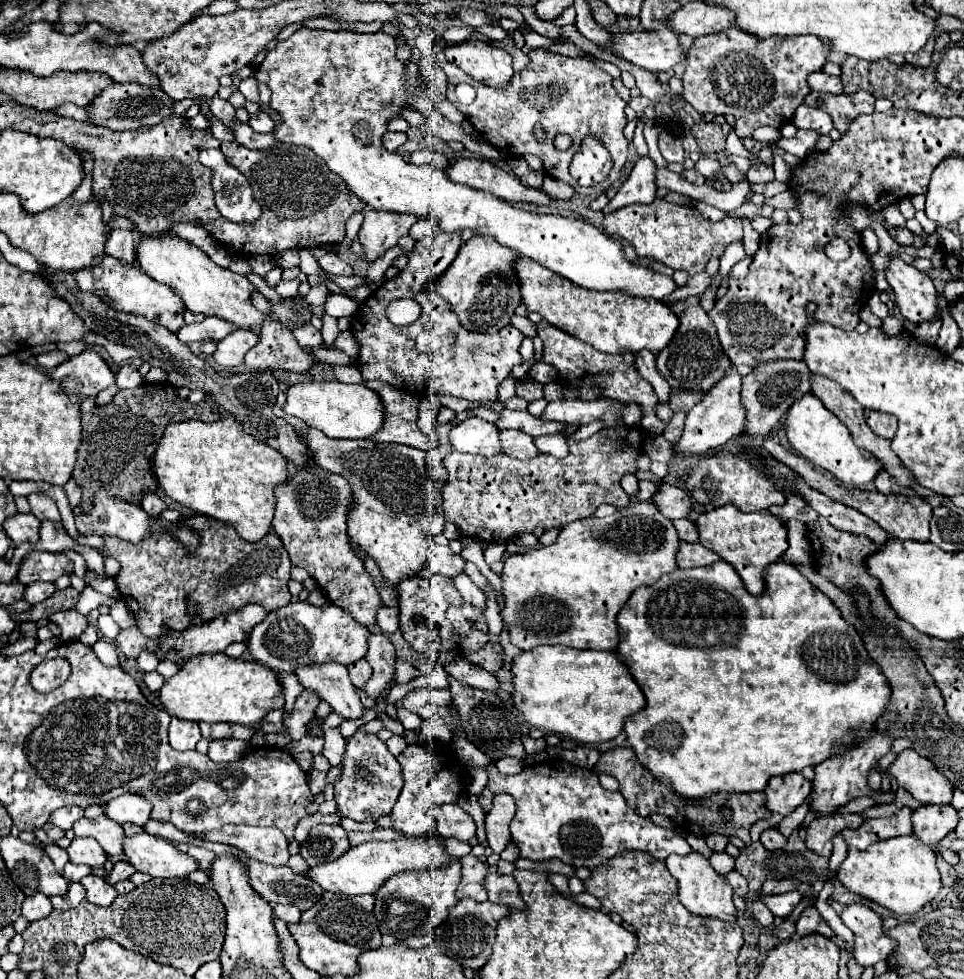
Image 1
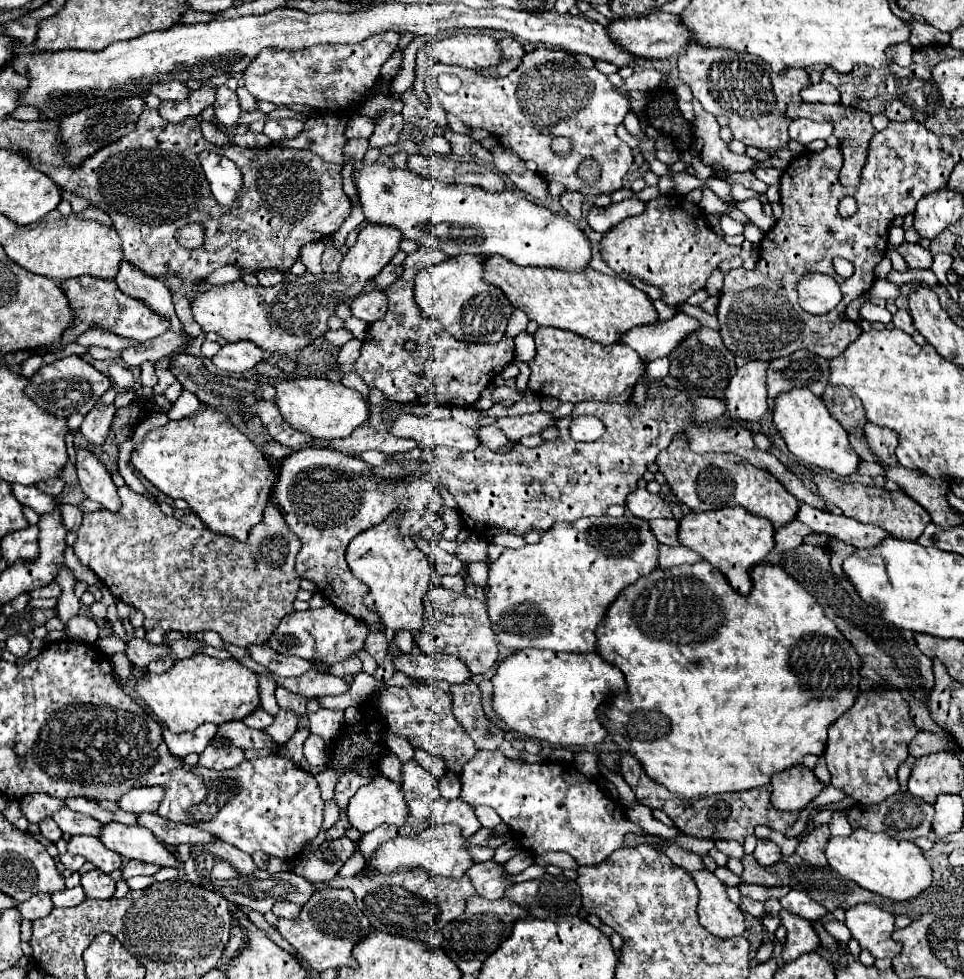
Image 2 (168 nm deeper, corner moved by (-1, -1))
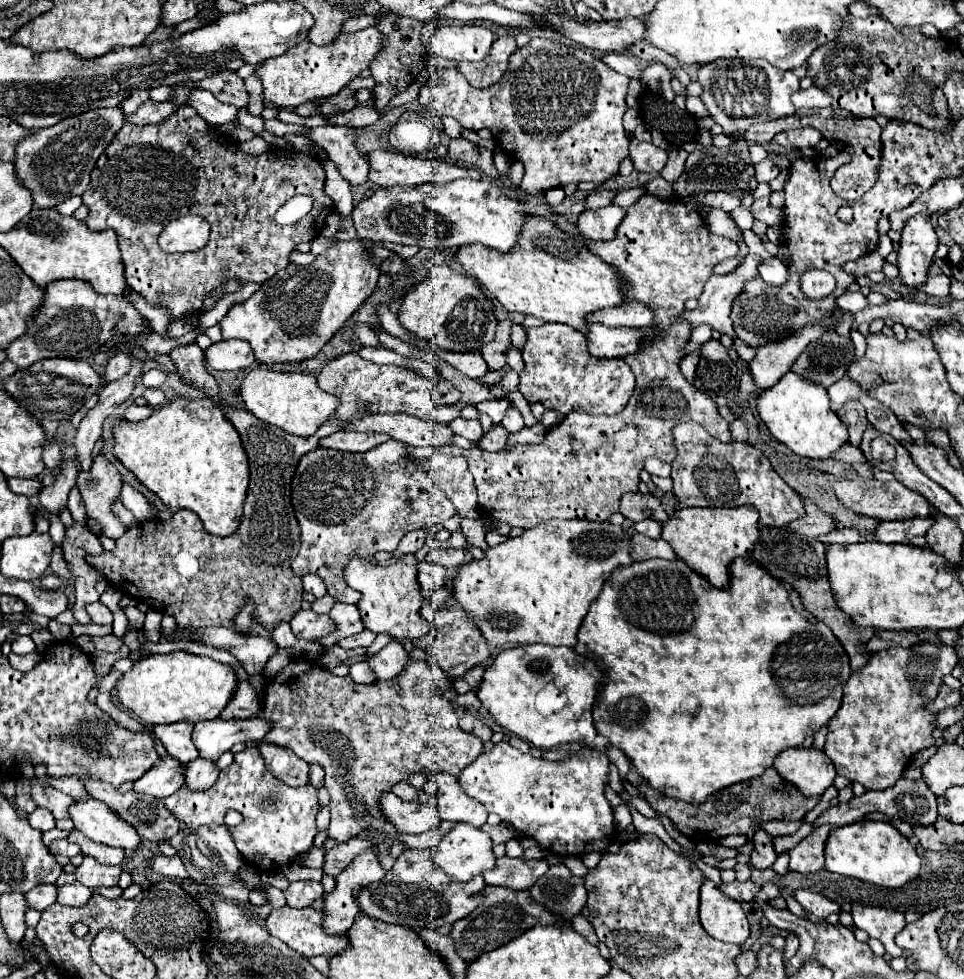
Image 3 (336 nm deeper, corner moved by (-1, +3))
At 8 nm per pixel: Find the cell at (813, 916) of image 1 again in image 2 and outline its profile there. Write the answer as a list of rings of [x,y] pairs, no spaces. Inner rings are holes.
[[[781,909],[779,917],[781,917],[781,923],[787,929],[787,941],[785,941],[785,947],[783,947],[783,953],[781,953],[783,961],[793,961],[793,959],[801,957],[803,953],[817,951],[821,941],[819,941],[819,935],[815,933],[811,921],[793,917],[785,909]],[[799,949],[803,949],[803,951],[799,951]]]

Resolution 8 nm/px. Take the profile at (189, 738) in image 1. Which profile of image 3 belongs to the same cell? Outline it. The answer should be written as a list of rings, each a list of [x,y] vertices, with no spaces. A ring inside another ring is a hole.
[[[191,721],[155,725],[153,731],[163,741],[163,745],[167,747],[167,753],[173,755],[175,759],[179,759],[183,763],[189,763],[189,761],[199,757],[199,751],[191,741],[191,733],[193,733],[193,723]]]

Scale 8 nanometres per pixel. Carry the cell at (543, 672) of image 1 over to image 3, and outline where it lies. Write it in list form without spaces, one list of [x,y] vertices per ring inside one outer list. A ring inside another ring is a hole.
[[[523,645],[495,657],[483,673],[477,697],[501,727],[537,749],[551,749],[571,741],[591,745],[597,735],[591,705],[601,681],[603,673],[595,661],[577,655],[569,647]]]

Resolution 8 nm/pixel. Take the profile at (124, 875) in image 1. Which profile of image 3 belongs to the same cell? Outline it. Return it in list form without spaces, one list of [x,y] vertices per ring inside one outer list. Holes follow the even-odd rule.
[[[157,855],[149,861],[149,865],[153,867],[153,871],[161,873],[161,875],[167,875],[167,877],[177,877],[177,879],[187,879],[189,873],[185,871],[181,859],[175,855],[175,857],[163,857],[163,855]]]

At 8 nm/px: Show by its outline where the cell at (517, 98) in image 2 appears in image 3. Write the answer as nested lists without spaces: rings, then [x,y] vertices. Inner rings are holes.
[[[535,37],[529,45],[517,49],[509,57],[505,77],[489,89],[475,89],[457,69],[435,71],[419,91],[419,103],[437,113],[439,117],[453,117],[463,129],[479,131],[489,129],[497,145],[509,153],[515,161],[525,165],[525,175],[519,185],[525,197],[541,195],[553,187],[565,187],[569,183],[593,181],[603,185],[619,173],[619,165],[629,157],[629,139],[623,129],[623,113],[627,111],[627,87],[629,77],[607,67],[589,49],[563,45],[553,39]]]

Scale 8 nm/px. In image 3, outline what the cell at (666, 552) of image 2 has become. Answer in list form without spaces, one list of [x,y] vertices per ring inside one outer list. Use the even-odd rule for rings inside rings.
[[[633,533],[629,555],[633,561],[653,559],[653,557],[661,557],[661,559],[673,559],[675,557],[673,549],[663,539],[649,539],[641,533]]]

